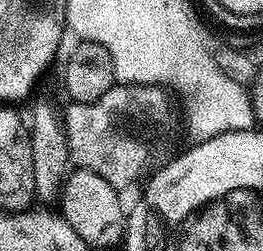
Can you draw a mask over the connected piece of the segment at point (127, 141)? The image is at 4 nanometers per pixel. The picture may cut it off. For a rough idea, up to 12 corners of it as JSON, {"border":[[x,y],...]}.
{"border":[[161,84],[64,112],[71,163],[119,190],[180,148]]}

